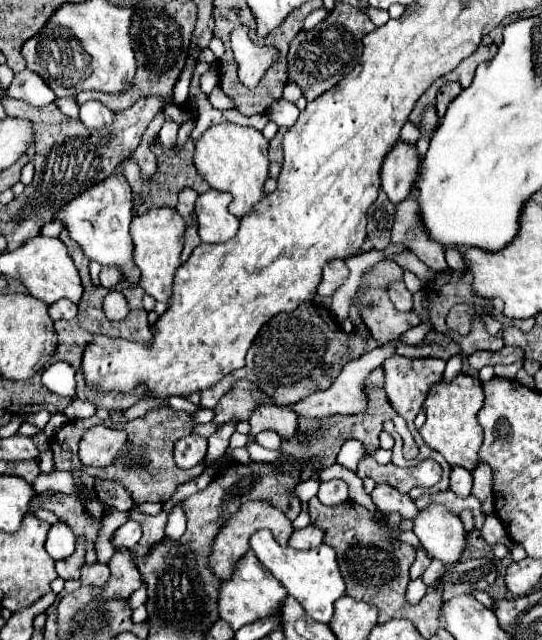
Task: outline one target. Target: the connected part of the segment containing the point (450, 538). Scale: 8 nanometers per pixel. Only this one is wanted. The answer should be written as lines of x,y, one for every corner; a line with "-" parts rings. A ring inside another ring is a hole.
429,505
413,523
413,533
431,557
443,563
457,563
461,559
469,541
457,515
445,511
443,505

